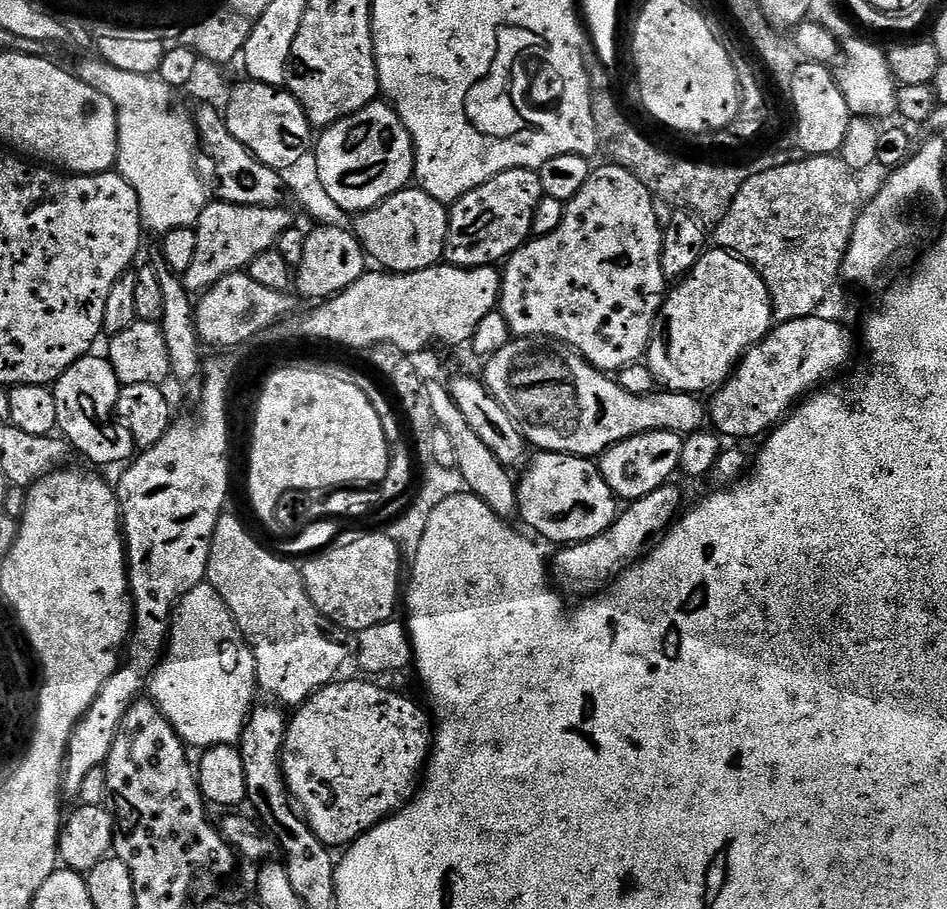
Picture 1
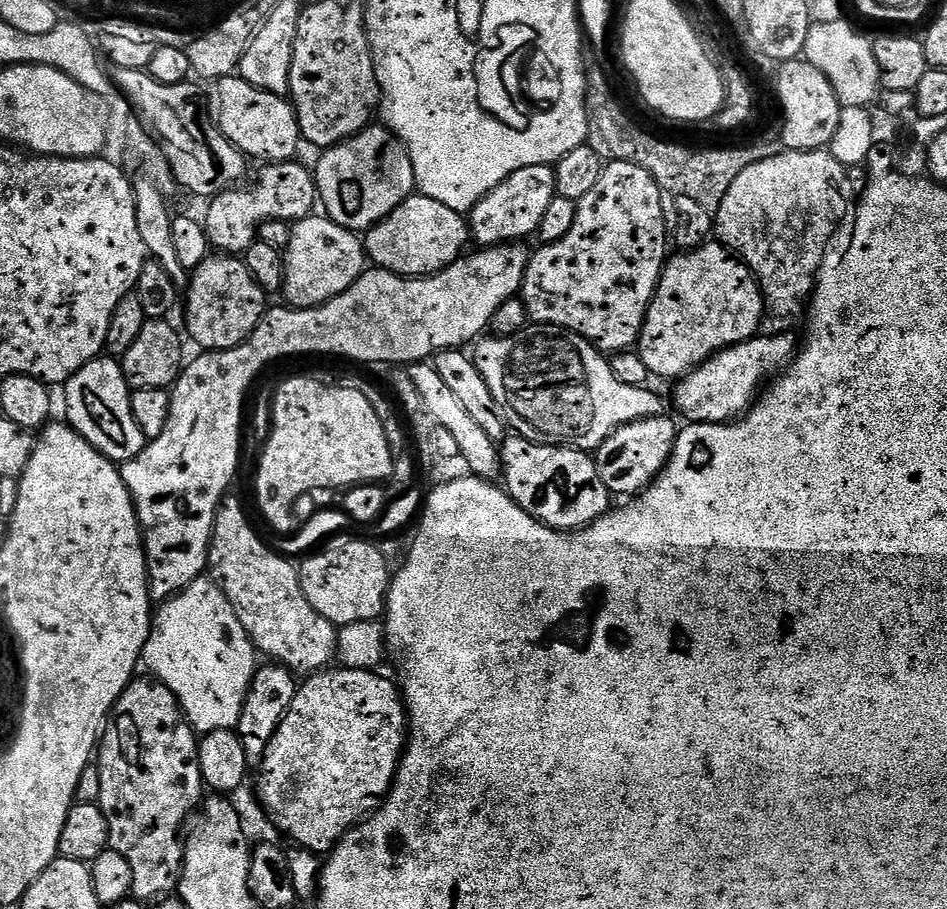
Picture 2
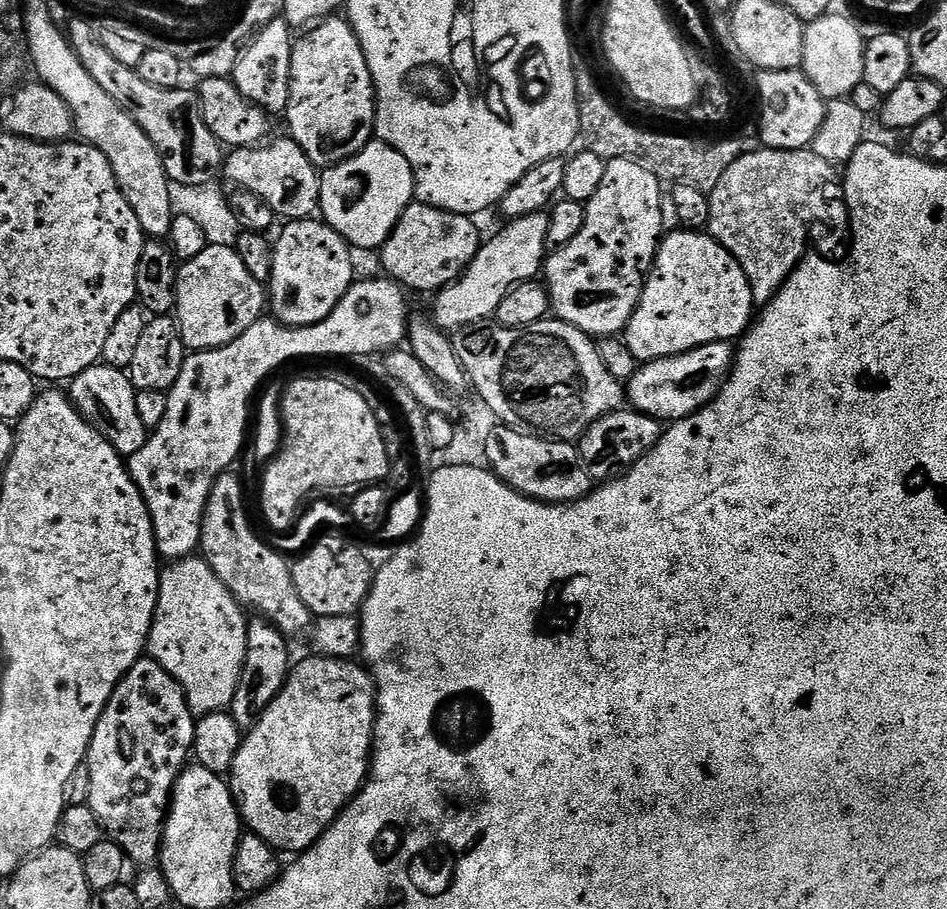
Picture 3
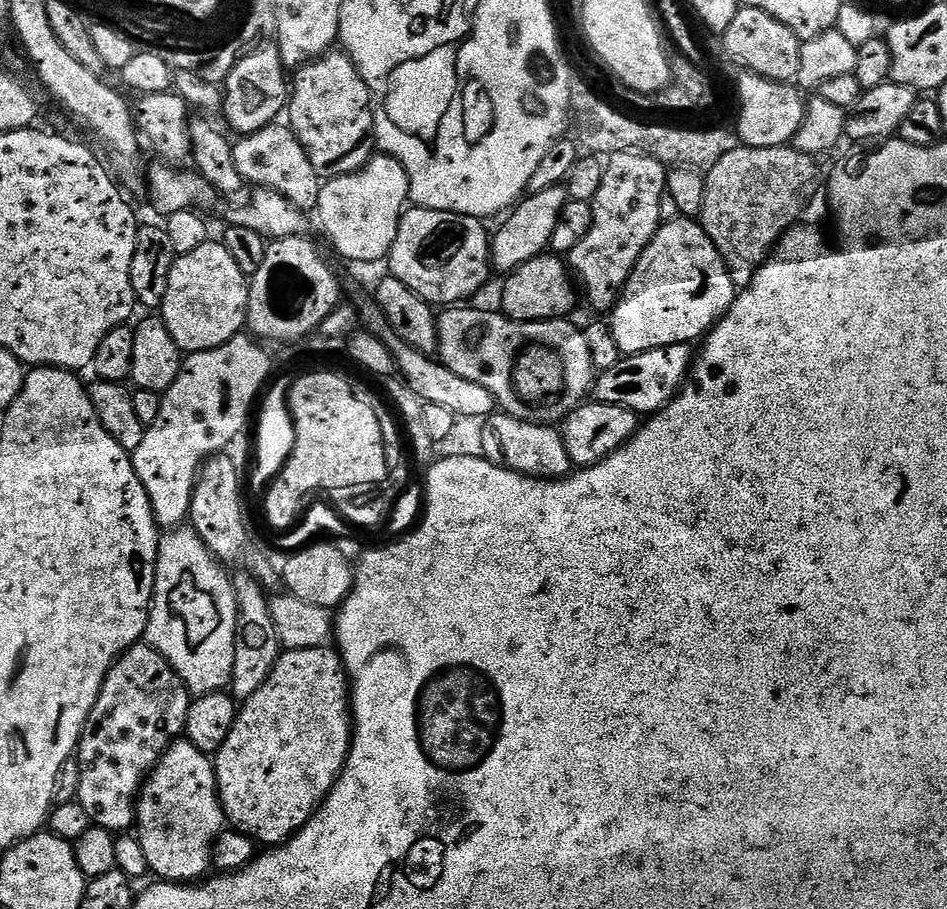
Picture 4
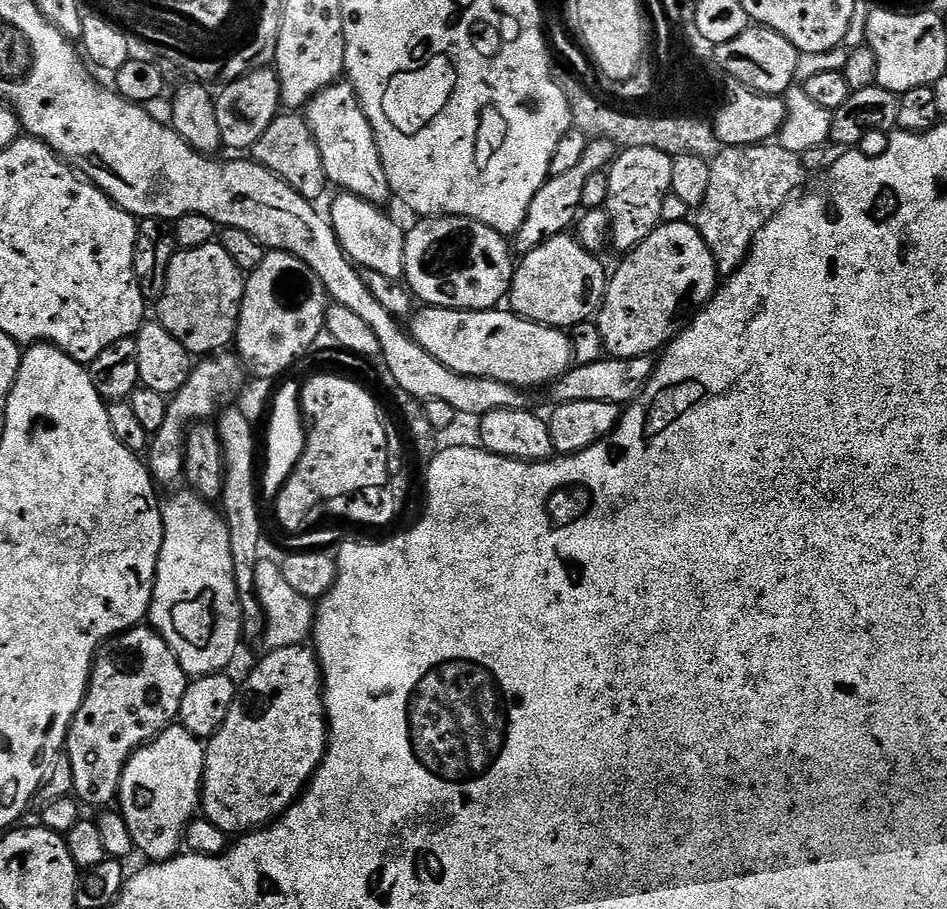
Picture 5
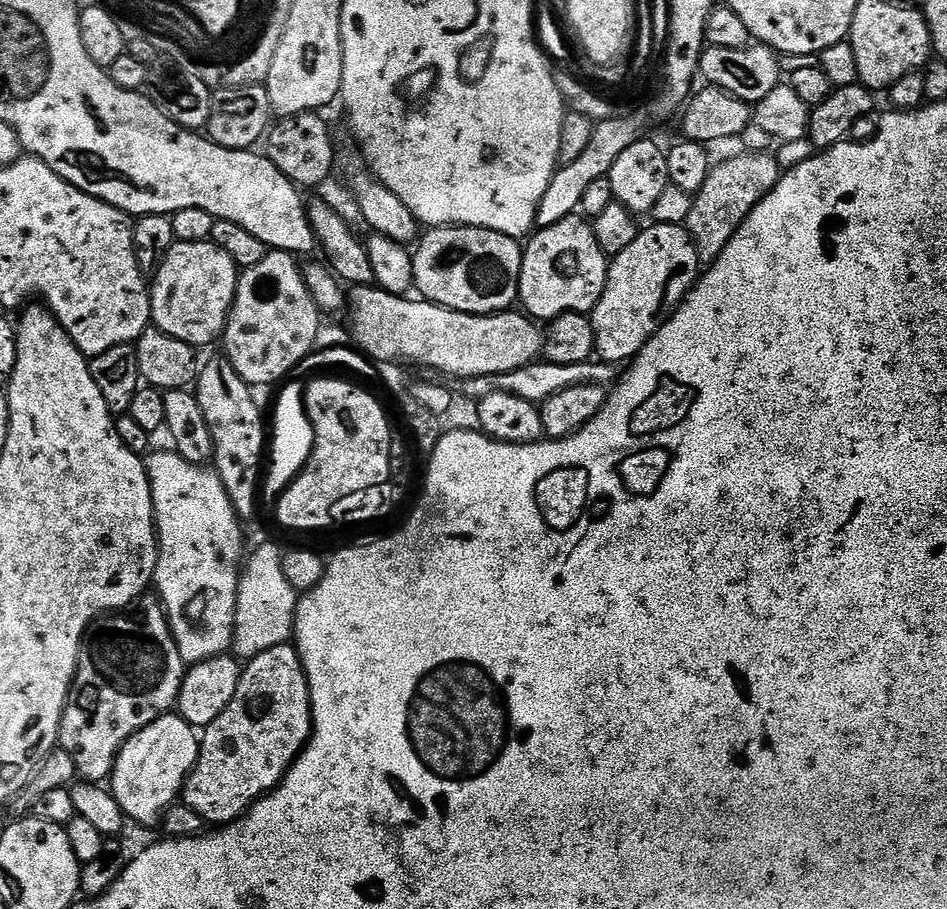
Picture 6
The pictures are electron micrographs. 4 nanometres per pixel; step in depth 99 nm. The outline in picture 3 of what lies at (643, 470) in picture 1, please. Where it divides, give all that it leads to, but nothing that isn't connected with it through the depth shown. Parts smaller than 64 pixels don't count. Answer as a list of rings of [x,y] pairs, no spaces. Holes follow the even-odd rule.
[[[635,410],[624,411],[607,412],[602,418],[598,418],[598,422],[588,425],[578,441],[580,461],[593,481],[607,481],[617,470],[631,468],[660,440],[661,421]]]

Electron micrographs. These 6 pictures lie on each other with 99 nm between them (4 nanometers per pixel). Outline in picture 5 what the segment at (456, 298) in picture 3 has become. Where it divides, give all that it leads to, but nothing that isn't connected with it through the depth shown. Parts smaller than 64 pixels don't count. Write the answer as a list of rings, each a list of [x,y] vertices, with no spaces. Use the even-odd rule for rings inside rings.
[[[591,139],[580,156],[579,162],[566,172],[549,175],[548,181],[538,190],[534,202],[528,207],[526,227],[519,228],[514,233],[514,248],[523,254],[534,250],[542,242],[555,236],[565,235],[577,223],[582,212],[583,190],[586,182],[594,174],[601,173],[609,167],[618,154],[618,146],[610,139]]]

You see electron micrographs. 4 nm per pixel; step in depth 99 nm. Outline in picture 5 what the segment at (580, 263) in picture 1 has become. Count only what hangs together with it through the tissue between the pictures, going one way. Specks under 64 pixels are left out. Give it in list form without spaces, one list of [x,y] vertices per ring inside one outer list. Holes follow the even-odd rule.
[[[650,146],[624,148],[613,160],[606,175],[606,211],[610,221],[610,244],[616,247],[620,254],[627,254],[662,223],[660,215],[672,190],[672,157]]]

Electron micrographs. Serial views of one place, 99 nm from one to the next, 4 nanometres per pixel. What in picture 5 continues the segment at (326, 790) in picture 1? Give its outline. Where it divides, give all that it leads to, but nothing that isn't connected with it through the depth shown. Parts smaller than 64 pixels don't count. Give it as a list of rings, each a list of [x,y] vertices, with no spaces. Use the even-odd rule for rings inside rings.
[[[295,644],[285,648],[274,648],[265,651],[265,656],[256,664],[256,669],[245,678],[244,684],[239,685],[236,701],[232,704],[226,722],[210,737],[204,749],[204,787],[202,789],[203,819],[214,822],[218,830],[229,834],[247,834],[257,831],[283,816],[284,811],[300,798],[301,792],[308,787],[308,781],[316,774],[317,768],[324,760],[324,753],[328,746],[328,721],[324,711],[324,686],[320,661],[316,659],[315,651],[304,644]]]

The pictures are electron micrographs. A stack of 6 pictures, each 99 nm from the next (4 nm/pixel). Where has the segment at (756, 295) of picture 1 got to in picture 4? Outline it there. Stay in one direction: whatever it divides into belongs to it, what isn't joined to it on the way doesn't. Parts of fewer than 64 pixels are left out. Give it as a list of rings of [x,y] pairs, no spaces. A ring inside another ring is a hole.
[[[679,218],[661,223],[652,241],[642,250],[616,307],[610,313],[614,342],[618,342],[618,350],[624,356],[669,348],[675,344],[692,344],[716,327],[736,301],[737,295],[736,283],[730,278],[730,270],[722,254],[695,219]]]

